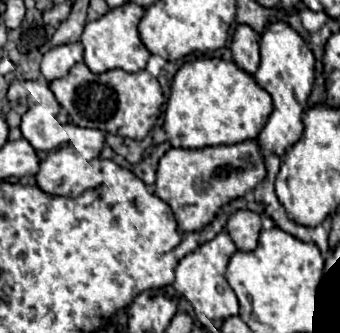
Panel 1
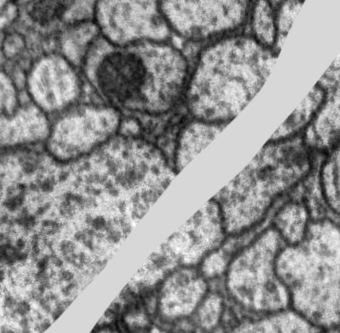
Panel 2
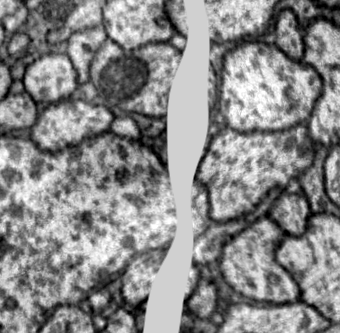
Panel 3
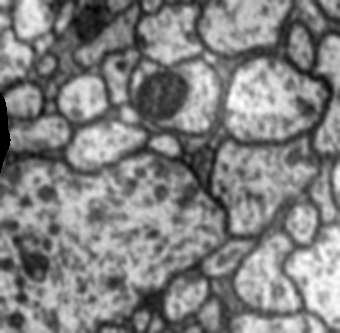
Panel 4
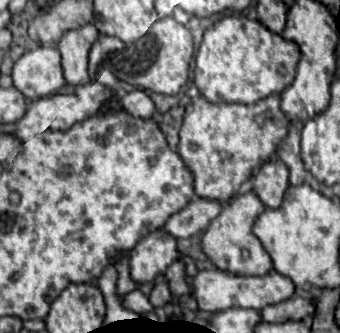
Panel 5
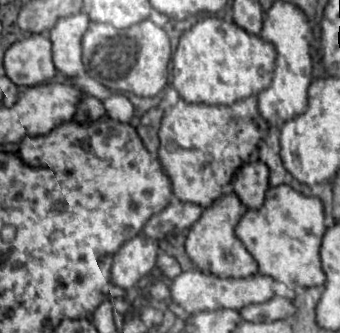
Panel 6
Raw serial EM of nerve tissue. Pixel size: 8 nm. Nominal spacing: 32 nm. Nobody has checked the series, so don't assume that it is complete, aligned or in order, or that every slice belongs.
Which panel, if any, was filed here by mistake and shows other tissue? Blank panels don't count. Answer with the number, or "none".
none

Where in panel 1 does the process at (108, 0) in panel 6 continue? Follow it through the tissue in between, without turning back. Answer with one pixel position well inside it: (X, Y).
(113, 42)

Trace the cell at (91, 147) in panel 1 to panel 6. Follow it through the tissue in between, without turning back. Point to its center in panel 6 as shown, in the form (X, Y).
(39, 110)

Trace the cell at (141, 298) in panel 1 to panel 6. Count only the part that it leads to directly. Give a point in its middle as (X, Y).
(137, 257)

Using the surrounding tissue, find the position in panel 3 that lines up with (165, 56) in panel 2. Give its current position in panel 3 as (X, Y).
(167, 58)

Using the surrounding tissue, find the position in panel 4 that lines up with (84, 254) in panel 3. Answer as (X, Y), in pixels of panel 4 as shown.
(126, 272)

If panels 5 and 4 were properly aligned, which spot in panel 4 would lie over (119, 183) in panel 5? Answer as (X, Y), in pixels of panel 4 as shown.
(150, 225)

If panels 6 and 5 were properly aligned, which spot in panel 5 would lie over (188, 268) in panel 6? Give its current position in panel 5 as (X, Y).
(205, 267)

